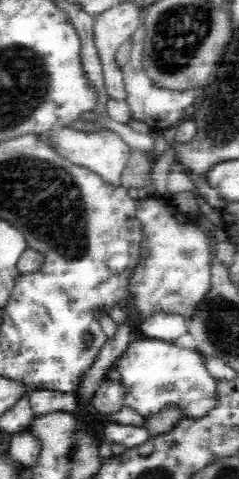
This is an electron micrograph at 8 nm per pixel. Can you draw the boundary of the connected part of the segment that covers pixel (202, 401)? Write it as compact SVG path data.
M140 337L127 347L114 365L125 387L125 405L146 418L166 405L174 404L180 408L184 418L190 421L202 419L218 403L218 381L210 376L204 360L205 356L196 349Z

